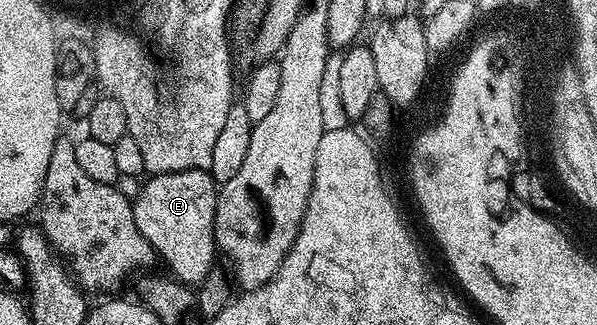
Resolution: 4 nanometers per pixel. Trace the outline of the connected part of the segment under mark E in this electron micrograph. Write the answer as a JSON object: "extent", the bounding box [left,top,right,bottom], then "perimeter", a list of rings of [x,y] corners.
{"extent":[132,169,218,286],"perimeter":[[[192,169],[174,173],[158,173],[144,182],[145,186],[132,198],[135,227],[151,243],[154,254],[165,260],[165,265],[176,280],[196,286],[215,267],[213,253],[218,252],[213,238],[218,182],[208,171]]]}

